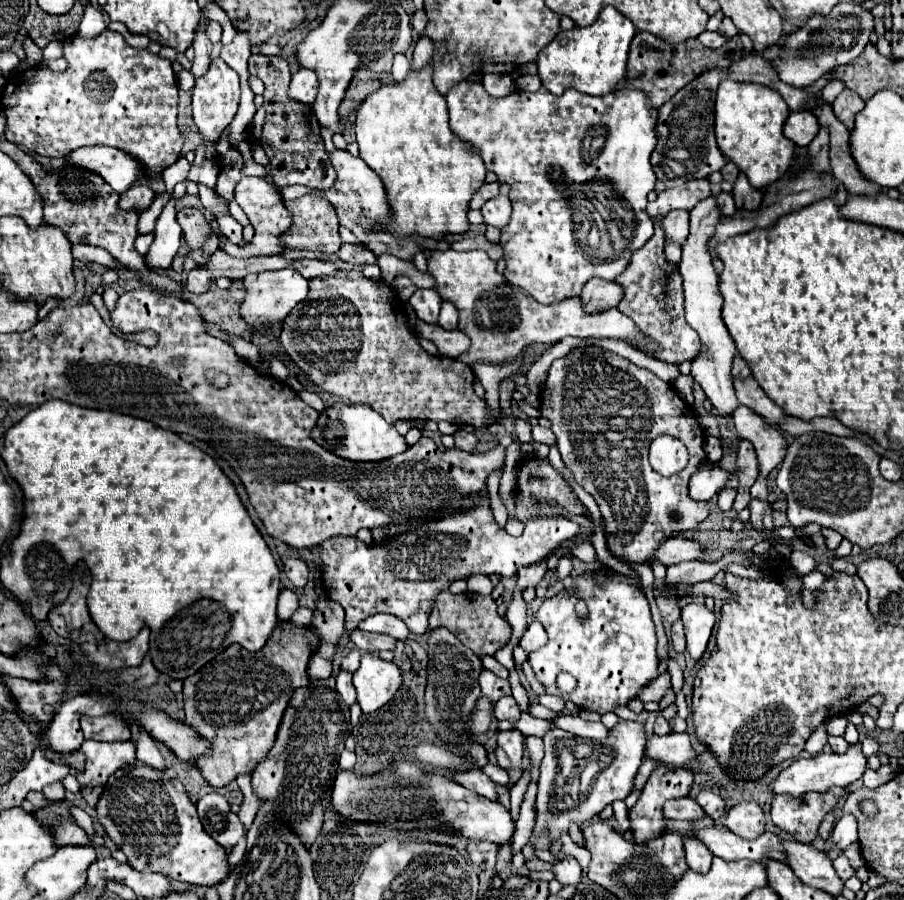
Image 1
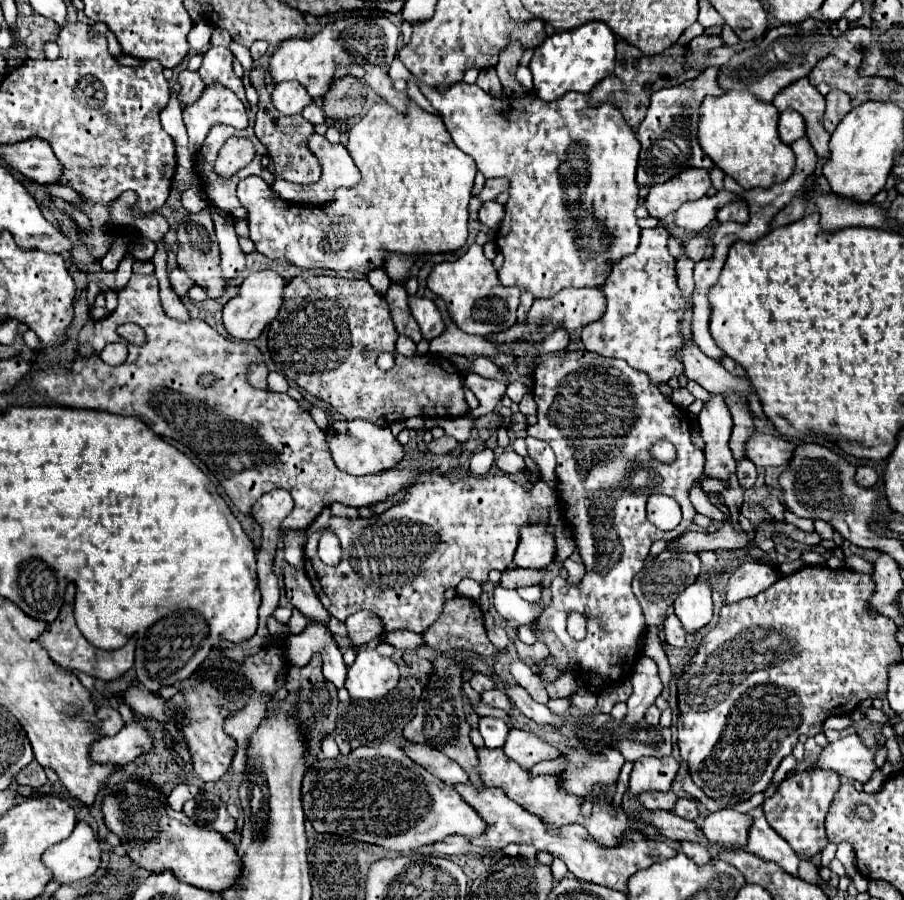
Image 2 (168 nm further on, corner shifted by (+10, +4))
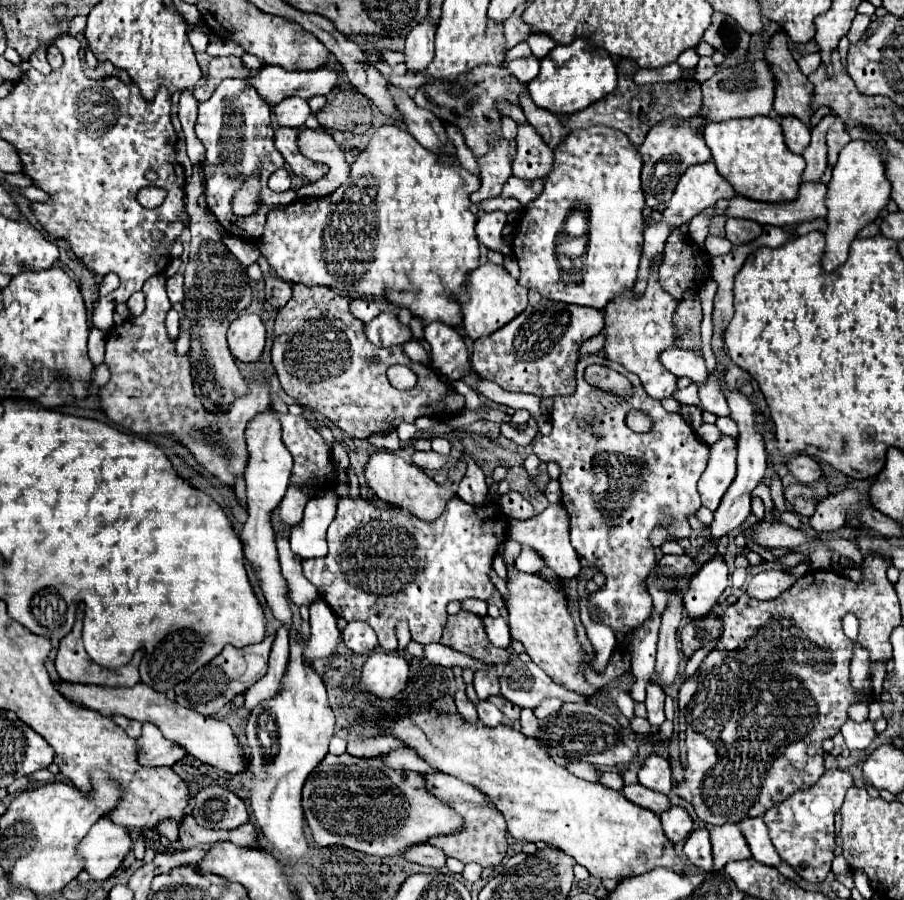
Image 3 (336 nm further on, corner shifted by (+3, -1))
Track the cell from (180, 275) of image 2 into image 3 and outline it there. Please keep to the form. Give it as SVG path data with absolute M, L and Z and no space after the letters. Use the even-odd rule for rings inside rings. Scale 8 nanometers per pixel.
M181 273L171 277L171 279L167 279L165 287L167 287L167 295L169 295L171 303L181 303L183 301L185 293L183 293L183 275Z

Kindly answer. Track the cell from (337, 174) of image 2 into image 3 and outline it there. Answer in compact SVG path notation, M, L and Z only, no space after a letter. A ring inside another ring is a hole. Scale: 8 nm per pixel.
M303 129L299 133L299 151L319 163L329 165L329 173L311 183L305 185L297 191L299 197L319 197L319 195L329 195L333 193L341 183L347 181L349 177L349 165L345 161L343 149L333 141L331 133L325 129Z

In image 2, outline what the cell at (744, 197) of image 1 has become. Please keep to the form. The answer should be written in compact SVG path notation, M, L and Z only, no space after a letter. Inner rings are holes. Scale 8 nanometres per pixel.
M732 200L730 204L726 204L718 210L716 218L718 218L718 222L728 222L728 220L744 222L744 220L748 220L748 206L742 200Z

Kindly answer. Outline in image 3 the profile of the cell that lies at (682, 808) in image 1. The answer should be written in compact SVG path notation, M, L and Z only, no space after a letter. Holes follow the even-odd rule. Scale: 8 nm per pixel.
M635 783L635 785L625 785L621 791L619 791L627 801L643 807L643 809L649 809L653 813L663 813L669 809L669 799L667 795L663 793L657 793L657 791L651 791L651 789L645 789L643 785Z

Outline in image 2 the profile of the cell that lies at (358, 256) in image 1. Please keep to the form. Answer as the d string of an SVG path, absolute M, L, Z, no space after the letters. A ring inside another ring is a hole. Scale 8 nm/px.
M378 100L364 118L360 118L360 122L356 122L350 132L348 132L348 152L354 160L354 164L358 166L358 170L362 172L362 182L356 188L342 188L340 192L336 192L336 200L332 204L324 204L324 206L308 206L308 208L300 208L300 204L292 204L286 200L280 200L280 196L276 196L276 192L272 190L270 184L266 184L260 176L248 176L244 180L238 182L236 194L240 204L246 208L248 212L248 228L250 228L250 240L256 244L256 250L262 252L268 258L282 258L288 260L290 264L296 264L300 268L324 268L324 270L334 270L336 276L344 276L344 278L360 278L362 274L370 272L372 268L382 266L384 258L382 252L390 250L390 252L404 252L404 254L422 254L422 252L454 252L458 248L462 248L466 244L468 238L468 202L472 198L472 186L474 186L474 176L476 176L476 164L470 156L466 156L462 150L456 148L456 144L452 144L452 138L448 136L448 130L444 128L444 122L440 120L438 114L430 114L426 110L422 110L414 100L408 100L408 110L406 112L398 112L394 106L386 104L384 100Z

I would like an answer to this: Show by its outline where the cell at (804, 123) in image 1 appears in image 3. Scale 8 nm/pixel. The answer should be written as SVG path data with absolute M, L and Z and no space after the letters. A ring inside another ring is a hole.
M783 117L781 127L785 135L785 145L789 147L789 151L801 155L803 149L809 145L809 127L797 117Z

